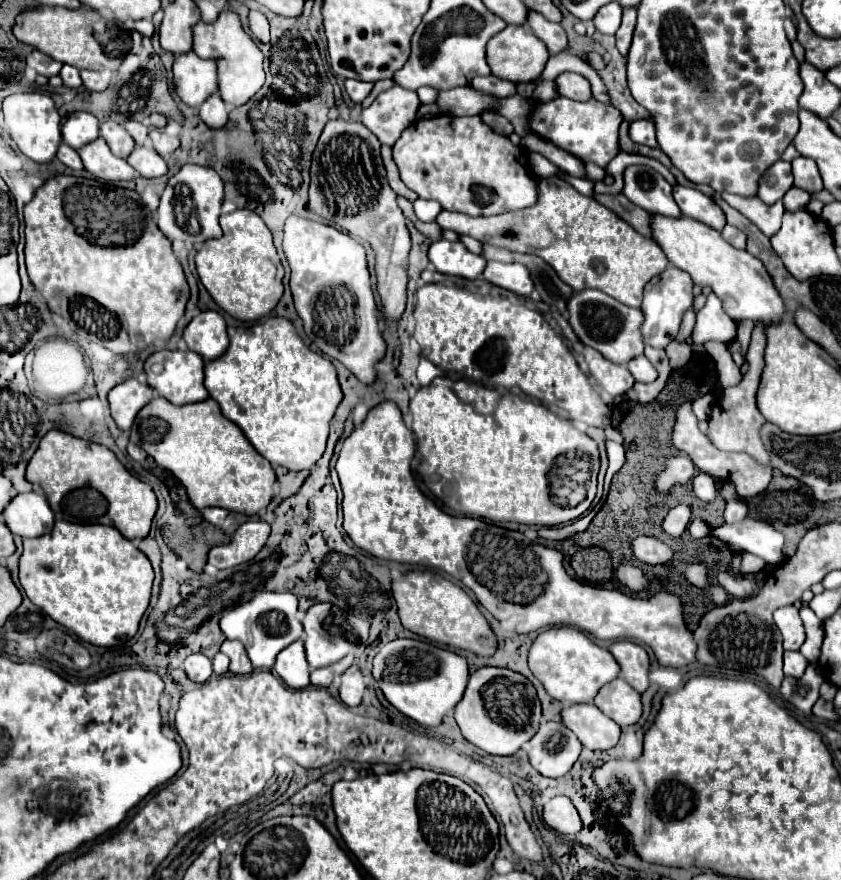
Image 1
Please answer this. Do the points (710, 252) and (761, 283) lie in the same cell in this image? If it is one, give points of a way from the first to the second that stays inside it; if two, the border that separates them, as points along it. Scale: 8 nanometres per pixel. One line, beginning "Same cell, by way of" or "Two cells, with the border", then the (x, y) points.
Same cell, by way of (731, 268)

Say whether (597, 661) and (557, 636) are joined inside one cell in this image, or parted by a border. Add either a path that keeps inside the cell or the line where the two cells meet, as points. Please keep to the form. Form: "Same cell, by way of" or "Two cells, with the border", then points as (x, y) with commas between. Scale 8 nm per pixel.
Same cell, by way of (579, 647)

